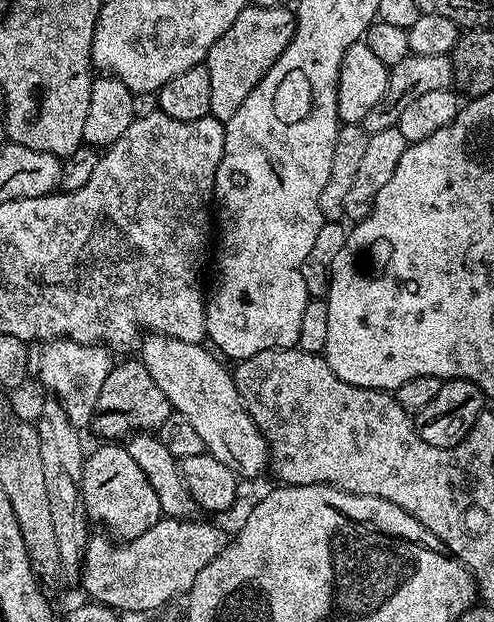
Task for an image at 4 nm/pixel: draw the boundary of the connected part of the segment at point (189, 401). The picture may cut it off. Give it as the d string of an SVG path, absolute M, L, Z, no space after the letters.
M149 334L140 341L139 359L147 366L151 378L155 378L159 390L167 394L173 411L183 414L183 418L198 431L208 455L226 464L241 478L257 476L269 468L268 440L243 406L239 390L235 390L232 371L228 367L225 369L220 364L222 361L204 343Z

